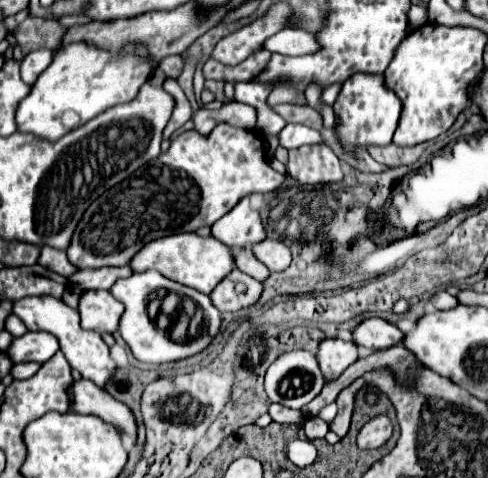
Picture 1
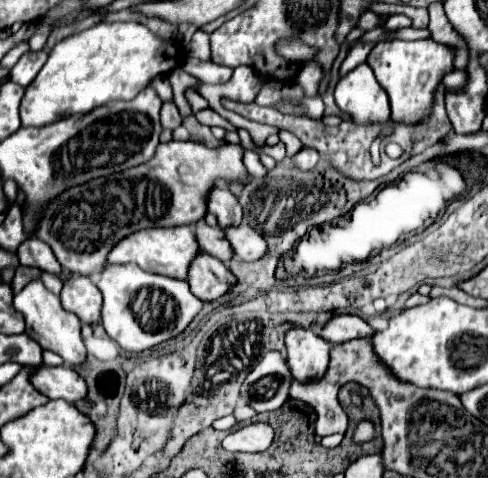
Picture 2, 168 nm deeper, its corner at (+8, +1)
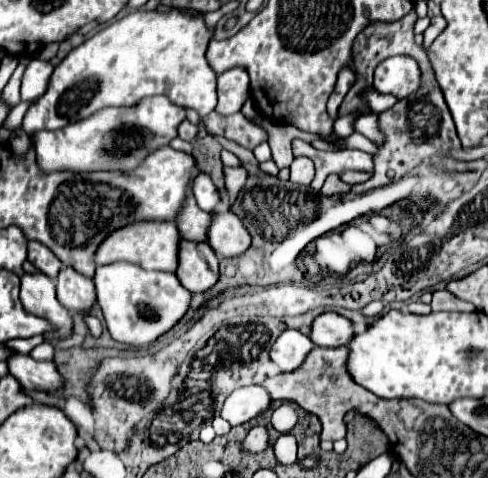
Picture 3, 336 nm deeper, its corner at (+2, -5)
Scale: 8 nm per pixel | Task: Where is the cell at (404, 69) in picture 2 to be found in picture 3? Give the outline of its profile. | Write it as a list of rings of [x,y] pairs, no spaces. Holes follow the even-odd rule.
[[[390,56],[374,72],[374,88],[396,98],[410,96],[420,86],[420,68],[410,56]]]

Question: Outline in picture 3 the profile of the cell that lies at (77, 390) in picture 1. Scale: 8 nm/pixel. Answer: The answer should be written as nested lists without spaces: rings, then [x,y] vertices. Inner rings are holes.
[[[14,352],[8,360],[10,374],[22,384],[26,390],[56,390],[62,386],[62,376],[58,374],[54,362],[38,362],[28,354]]]

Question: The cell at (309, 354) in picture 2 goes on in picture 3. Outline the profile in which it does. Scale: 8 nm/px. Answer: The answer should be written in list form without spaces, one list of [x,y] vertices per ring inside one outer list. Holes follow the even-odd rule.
[[[284,330],[278,340],[274,342],[274,346],[270,348],[270,360],[282,370],[282,372],[292,372],[296,370],[306,354],[314,348],[312,340],[308,336],[304,336],[298,330]]]

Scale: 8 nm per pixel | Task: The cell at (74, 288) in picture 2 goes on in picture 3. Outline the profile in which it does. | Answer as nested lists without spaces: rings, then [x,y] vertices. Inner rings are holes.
[[[64,266],[56,278],[56,296],[68,310],[86,312],[96,300],[94,282],[92,278],[70,270],[70,266]]]

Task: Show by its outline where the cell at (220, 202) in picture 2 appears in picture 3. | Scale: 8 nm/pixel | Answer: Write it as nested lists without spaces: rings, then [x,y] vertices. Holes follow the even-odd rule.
[[[200,172],[200,174],[194,178],[194,182],[192,182],[192,194],[194,194],[198,206],[200,206],[202,210],[206,210],[206,212],[212,212],[212,210],[216,208],[216,204],[220,202],[220,196],[218,196],[216,186],[212,184],[210,176],[204,174],[204,172]]]

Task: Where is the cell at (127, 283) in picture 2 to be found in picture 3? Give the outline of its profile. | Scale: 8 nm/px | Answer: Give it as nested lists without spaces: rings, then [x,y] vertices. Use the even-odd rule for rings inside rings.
[[[112,262],[110,266],[98,266],[94,274],[94,284],[96,284],[96,294],[98,294],[98,304],[104,312],[104,320],[112,338],[118,342],[132,344],[132,346],[144,346],[144,344],[154,342],[160,334],[168,332],[190,308],[192,294],[178,282],[174,274],[146,272],[130,262]]]

